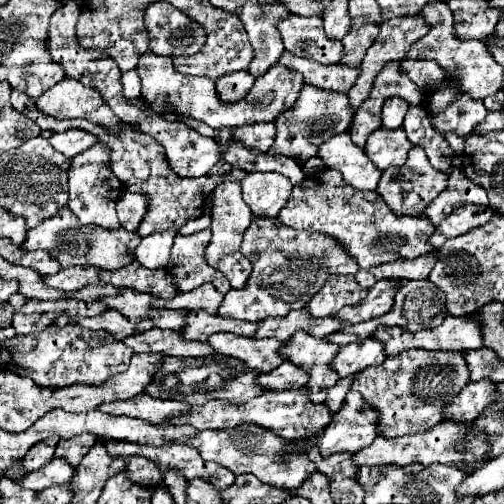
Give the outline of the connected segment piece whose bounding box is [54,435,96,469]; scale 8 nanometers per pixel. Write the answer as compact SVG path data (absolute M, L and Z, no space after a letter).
M76 435L72 439L62 439L56 447L56 455L58 459L66 459L72 469L76 469L82 461L82 457L88 453L88 449L96 443L94 435Z

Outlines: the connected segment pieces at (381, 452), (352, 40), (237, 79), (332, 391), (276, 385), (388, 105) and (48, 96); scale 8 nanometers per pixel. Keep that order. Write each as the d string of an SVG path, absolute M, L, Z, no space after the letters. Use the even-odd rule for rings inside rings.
M438 423L436 427L432 427L430 431L424 433L414 433L414 435L402 435L402 437L376 437L368 447L360 449L354 457L352 463L356 463L356 467L362 465L410 465L414 461L422 463L424 467L430 467L434 463L442 463L442 465L452 465L452 467L460 467L460 465L468 465L468 467L476 467L480 469L486 463L486 453L488 453L488 439L484 433L474 435L472 433L472 423ZM462 437L466 437L464 445L466 451L456 451L454 445L462 443Z
M362 25L356 31L350 31L344 39L342 39L342 57L340 63L348 65L348 67L358 67L360 59L364 59L364 51L368 51L368 47L372 45L372 39L376 39L376 31L378 25Z
M238 71L236 75L226 75L224 79L218 79L216 93L224 103L236 103L248 95L256 79L248 75L248 71Z
M340 379L334 387L328 389L328 399L326 399L326 407L332 415L336 415L340 411L340 405L344 403L346 399L346 393L350 391L350 385L352 385L352 379Z
M284 361L280 367L272 369L270 373L258 375L256 385L260 385L264 391L286 391L286 389L300 389L308 381L306 371L300 367Z
M390 97L384 103L384 111L382 111L382 125L388 129L398 129L404 123L404 115L408 111L408 103L400 97Z
M64 77L52 89L36 99L38 111L54 119L88 119L110 131L114 137L126 127L126 123L112 113L102 95L96 89L84 87L80 81Z

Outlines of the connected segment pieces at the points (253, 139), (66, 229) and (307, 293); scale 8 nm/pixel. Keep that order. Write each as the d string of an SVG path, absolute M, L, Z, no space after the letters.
M248 123L234 129L234 141L242 143L246 149L256 149L266 153L274 143L276 127L272 123Z
M62 207L52 219L30 229L26 233L26 239L20 245L20 249L22 251L36 251L36 249L50 251L50 255L60 263L62 269L70 267L70 265L78 265L78 267L96 267L96 269L104 269L104 271L114 271L114 269L120 269L134 261L134 251L136 251L138 243L140 243L140 237L134 231L132 233L126 229L108 231L102 227L80 225L76 215L72 215L72 211L68 211L68 207Z
M252 219L248 233L244 233L242 253L252 263L252 279L244 291L230 289L224 297L216 315L232 317L242 321L260 321L266 317L286 317L294 309L304 309L304 303L324 285L328 275L354 275L358 271L356 261L350 255L344 255L336 247L334 239L320 233L306 233L284 227L278 219Z

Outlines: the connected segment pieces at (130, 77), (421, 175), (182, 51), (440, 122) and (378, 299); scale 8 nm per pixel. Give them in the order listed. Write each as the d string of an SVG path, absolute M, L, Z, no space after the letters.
M134 69L122 73L122 93L124 93L124 99L130 101L132 105L136 105L136 107L142 105L142 101L140 101L140 78Z
M414 147L408 155L408 163L404 167L396 167L396 169L388 169L382 173L382 179L376 187L376 193L386 201L386 205L392 209L392 213L404 217L404 215L420 215L426 205L430 201L436 199L436 195L440 195L440 191L444 191L448 181L448 175L442 171L436 171L428 157L424 155L422 147Z
M168 1L152 3L146 11L150 51L162 57L188 57L202 49L206 31Z
M466 93L458 95L446 109L442 109L436 115L430 113L430 101L428 99L422 101L422 107L428 111L430 121L432 121L436 131L440 131L440 133L452 131L452 133L456 133L460 137L468 137L474 131L474 127L488 113L482 101L476 101L470 95L466 95Z
M384 279L384 281L376 283L376 287L372 287L368 291L366 299L362 299L358 305L342 307L336 313L336 319L348 321L348 323L360 323L360 321L368 321L368 319L388 313L392 307L392 299L398 291L398 287L392 287L392 281L394 279L388 279L388 281Z

